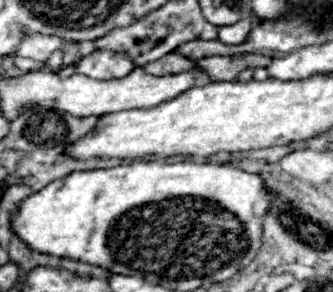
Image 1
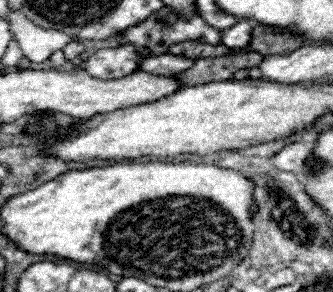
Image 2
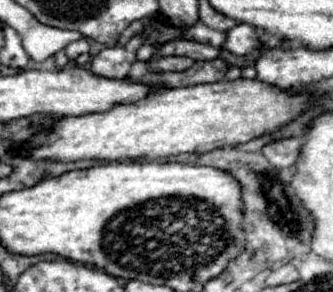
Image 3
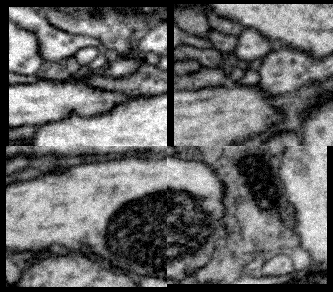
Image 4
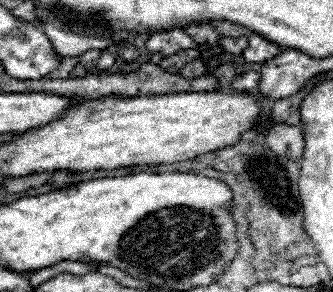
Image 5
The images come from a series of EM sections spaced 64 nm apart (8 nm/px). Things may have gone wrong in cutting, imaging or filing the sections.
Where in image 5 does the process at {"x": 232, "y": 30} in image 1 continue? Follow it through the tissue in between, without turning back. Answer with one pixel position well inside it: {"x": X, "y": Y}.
{"x": 260, "y": 51}

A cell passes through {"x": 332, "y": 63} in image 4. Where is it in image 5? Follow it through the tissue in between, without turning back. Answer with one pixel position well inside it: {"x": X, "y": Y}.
{"x": 283, "y": 76}

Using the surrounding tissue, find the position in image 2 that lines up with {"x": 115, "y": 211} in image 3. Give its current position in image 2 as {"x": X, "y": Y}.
{"x": 115, "y": 211}

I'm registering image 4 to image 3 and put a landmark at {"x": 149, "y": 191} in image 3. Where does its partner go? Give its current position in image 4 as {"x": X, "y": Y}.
{"x": 155, "y": 185}

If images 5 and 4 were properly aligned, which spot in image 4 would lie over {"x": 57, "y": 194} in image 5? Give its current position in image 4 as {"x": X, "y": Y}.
{"x": 46, "y": 178}

